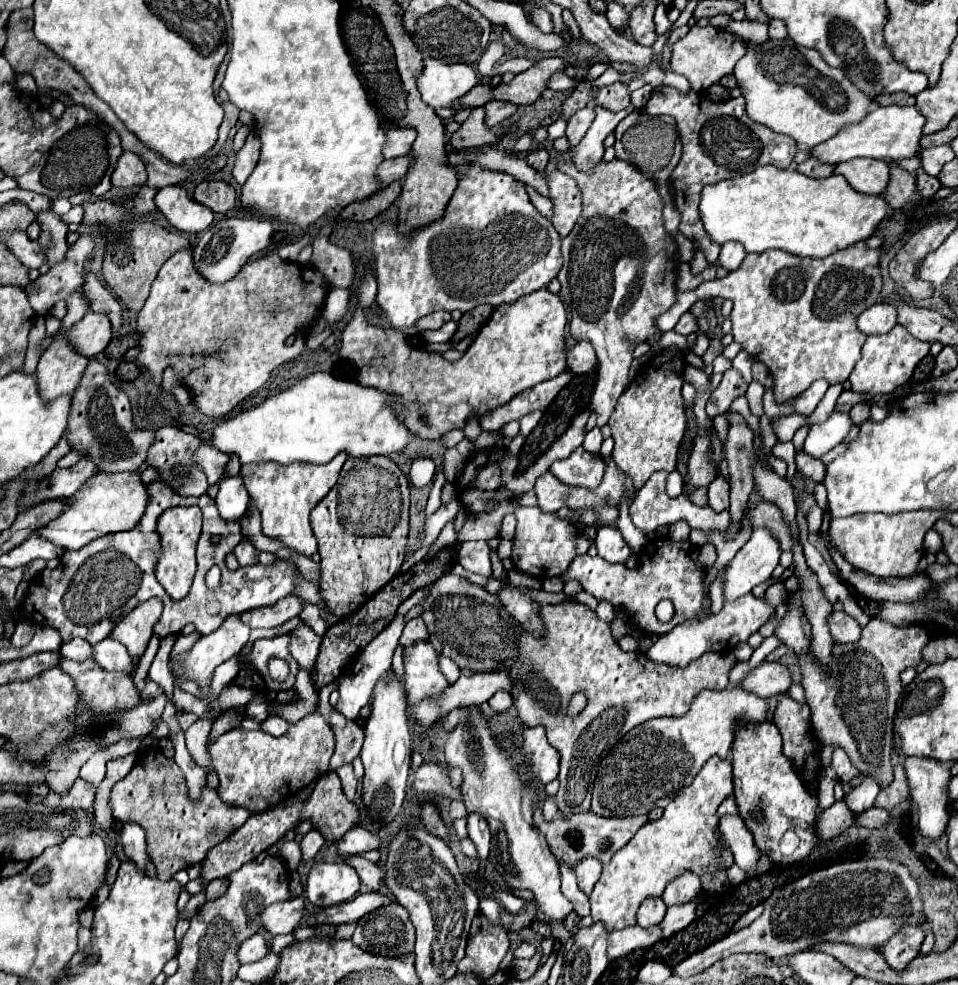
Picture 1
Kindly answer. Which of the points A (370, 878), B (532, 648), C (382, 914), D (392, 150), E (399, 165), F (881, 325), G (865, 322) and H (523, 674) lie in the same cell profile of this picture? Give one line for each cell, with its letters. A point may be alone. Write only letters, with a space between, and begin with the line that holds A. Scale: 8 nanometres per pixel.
A
B H
C
D
E
F G

